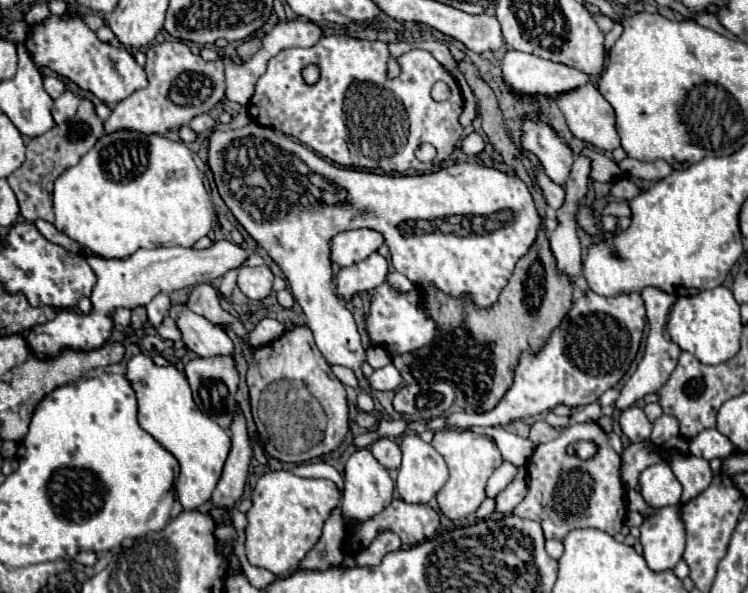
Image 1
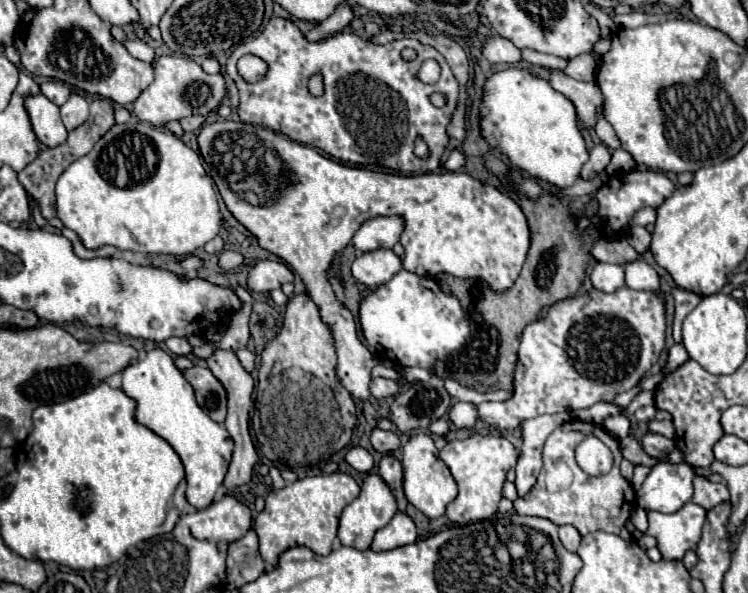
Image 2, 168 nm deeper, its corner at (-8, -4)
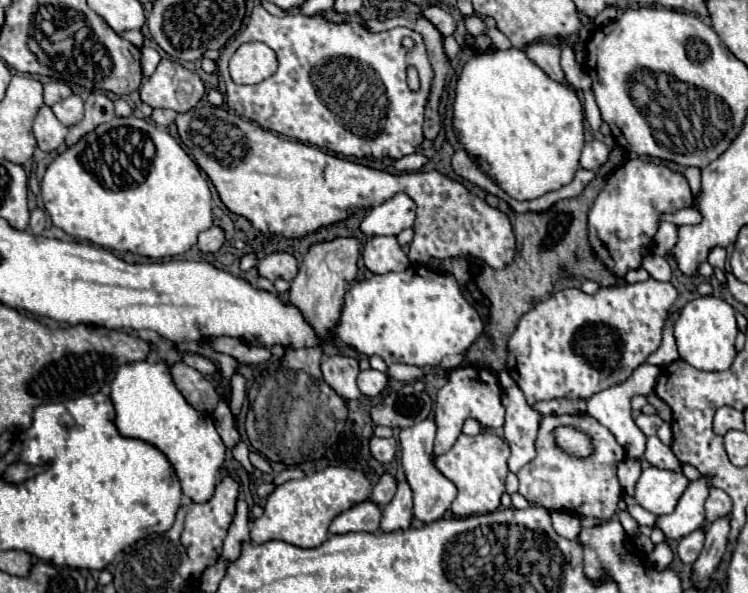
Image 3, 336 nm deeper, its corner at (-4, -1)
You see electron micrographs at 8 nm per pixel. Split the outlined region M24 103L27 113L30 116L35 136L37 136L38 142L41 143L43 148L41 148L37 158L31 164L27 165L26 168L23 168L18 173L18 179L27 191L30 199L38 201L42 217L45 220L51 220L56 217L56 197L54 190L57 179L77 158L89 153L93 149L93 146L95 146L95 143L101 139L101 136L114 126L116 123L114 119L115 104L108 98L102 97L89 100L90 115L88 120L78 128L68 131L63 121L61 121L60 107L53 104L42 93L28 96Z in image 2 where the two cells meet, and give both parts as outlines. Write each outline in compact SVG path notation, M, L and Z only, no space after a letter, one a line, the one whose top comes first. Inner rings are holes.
M42 93L28 96L24 103L33 131L41 146L55 148L64 144L68 137L68 130L61 121L60 107L53 104Z
M99 97L95 100L89 100L90 103L90 115L84 124L81 124L78 128L68 131L68 137L64 144L55 148L41 148L37 158L23 168L18 173L19 182L23 185L23 188L27 191L31 200L38 201L40 212L45 220L51 220L56 217L55 209L55 188L56 181L59 176L63 174L63 171L67 169L77 158L85 156L93 149L95 143L101 139L104 133L114 126L116 123L114 119L114 103L108 98Z

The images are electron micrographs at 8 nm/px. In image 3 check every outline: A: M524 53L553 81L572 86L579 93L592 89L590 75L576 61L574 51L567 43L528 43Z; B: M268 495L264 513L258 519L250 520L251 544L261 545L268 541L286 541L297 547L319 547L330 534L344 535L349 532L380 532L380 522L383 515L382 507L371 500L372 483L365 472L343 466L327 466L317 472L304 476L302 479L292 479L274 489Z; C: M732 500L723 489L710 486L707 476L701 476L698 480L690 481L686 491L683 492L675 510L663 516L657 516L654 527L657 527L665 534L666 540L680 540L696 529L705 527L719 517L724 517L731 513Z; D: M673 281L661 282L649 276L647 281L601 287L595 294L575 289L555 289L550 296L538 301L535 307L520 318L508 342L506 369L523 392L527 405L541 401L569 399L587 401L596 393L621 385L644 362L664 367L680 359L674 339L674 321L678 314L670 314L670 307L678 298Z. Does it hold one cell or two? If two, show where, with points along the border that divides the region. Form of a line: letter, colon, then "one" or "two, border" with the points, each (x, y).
A: two, border (562, 43), (559, 61), (562, 72), (570, 85)
B: two, border (369, 498), (358, 501), (339, 512), (330, 521), (328, 526), (330, 533)
C: two, border (709, 485), (703, 503), (705, 521), (707, 523)
D: two, border (671, 315), (663, 325), (659, 346), (643, 361)

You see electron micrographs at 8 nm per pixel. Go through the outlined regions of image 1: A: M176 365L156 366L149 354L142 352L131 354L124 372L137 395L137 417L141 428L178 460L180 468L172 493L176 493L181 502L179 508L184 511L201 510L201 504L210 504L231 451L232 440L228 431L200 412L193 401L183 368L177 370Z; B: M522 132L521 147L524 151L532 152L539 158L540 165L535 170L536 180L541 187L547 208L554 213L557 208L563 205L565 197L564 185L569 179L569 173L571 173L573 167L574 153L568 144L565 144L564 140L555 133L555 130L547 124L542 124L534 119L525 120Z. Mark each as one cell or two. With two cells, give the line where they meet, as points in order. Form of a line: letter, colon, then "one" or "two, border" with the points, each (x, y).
A: one
B: two, border (541, 164), (544, 172), (563, 187)

